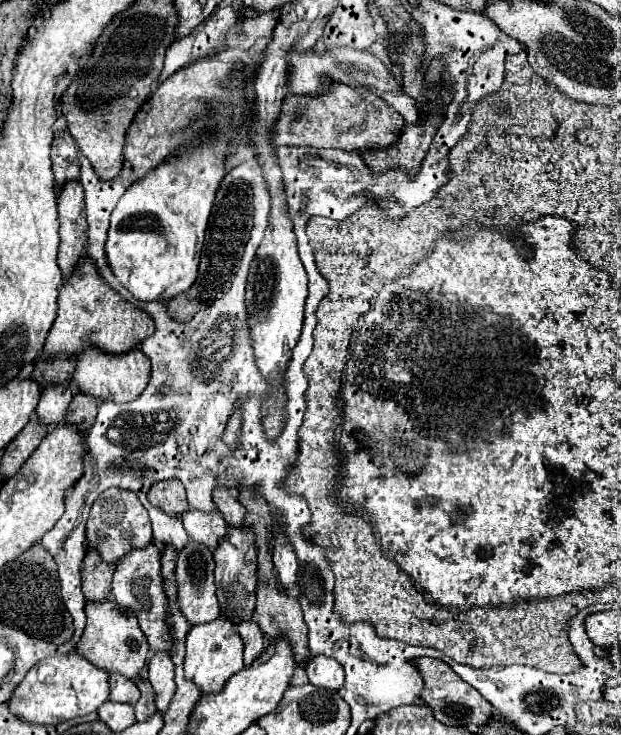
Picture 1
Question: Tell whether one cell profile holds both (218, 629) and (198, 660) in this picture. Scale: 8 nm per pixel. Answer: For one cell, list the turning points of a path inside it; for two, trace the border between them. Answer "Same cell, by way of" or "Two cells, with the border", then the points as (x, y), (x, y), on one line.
Same cell, by way of (198, 643)

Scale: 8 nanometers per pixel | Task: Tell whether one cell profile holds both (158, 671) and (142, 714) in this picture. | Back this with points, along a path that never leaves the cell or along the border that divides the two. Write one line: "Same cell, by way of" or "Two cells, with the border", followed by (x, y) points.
Two cells, with the border (146, 675), (149, 679), (149, 682), (152, 684), (154, 690), (156, 711)

